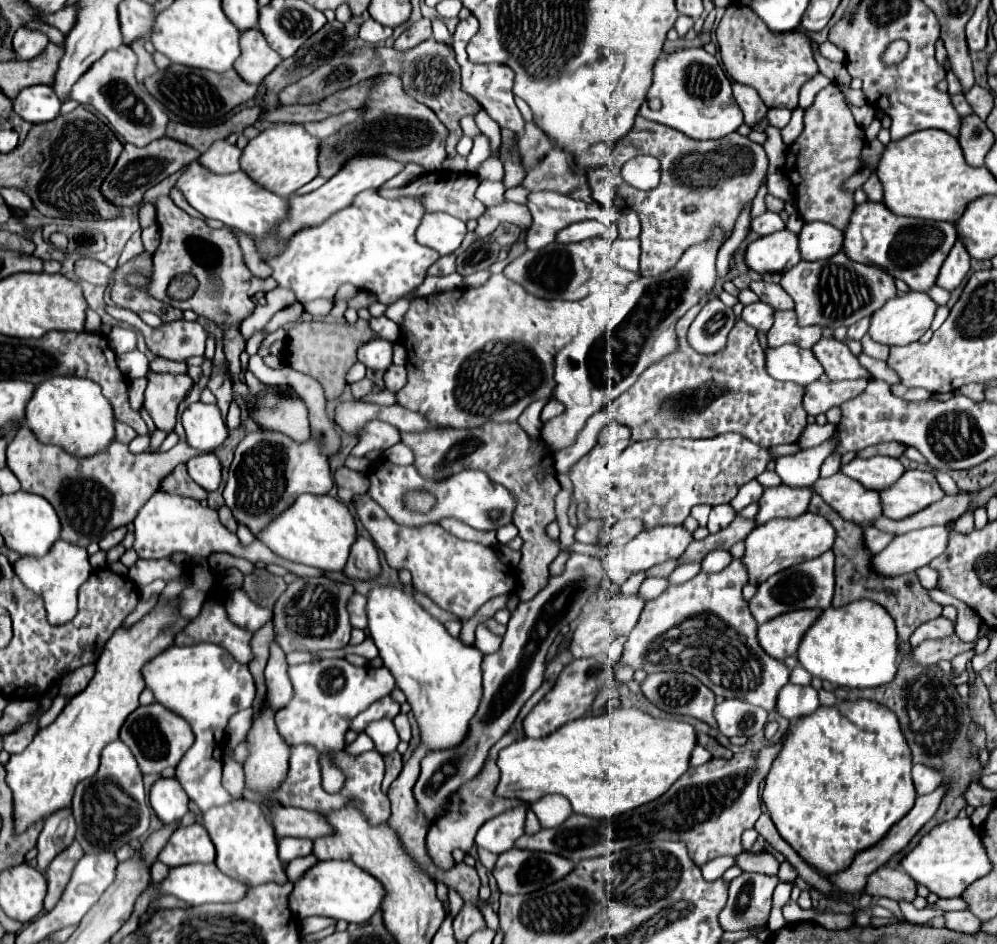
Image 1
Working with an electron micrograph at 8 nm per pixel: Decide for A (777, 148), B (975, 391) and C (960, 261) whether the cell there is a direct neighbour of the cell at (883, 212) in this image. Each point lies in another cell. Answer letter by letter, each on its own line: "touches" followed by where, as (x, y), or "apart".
A: apart
B: apart
C: touches (944, 261)

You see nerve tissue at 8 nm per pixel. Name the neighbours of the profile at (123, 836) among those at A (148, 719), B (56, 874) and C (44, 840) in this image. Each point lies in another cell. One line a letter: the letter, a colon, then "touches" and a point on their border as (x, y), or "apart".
A: touches (132, 755)
B: touches (79, 847)
C: touches (75, 824)

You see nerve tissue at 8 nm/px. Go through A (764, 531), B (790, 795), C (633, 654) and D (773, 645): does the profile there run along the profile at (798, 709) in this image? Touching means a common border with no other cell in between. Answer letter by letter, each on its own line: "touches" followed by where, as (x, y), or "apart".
A: apart
B: touches (805, 715)
C: touches (777, 695)
D: apart

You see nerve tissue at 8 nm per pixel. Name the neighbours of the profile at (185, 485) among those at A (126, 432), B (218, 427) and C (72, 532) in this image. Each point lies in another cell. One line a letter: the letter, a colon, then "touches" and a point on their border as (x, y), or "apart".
A: apart
B: apart
C: touches (170, 472)

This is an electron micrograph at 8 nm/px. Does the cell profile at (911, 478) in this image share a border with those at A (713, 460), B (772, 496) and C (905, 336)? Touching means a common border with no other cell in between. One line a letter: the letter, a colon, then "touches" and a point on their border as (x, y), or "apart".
A: apart
B: apart
C: apart

